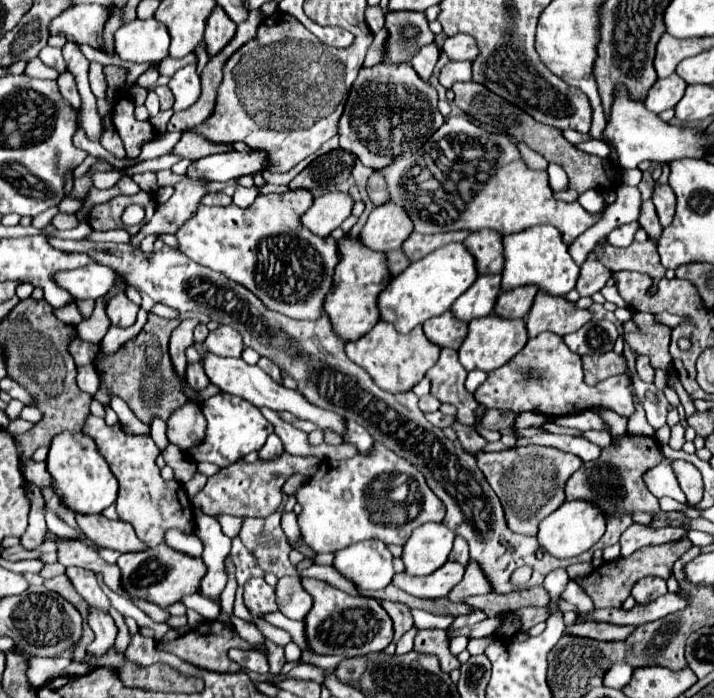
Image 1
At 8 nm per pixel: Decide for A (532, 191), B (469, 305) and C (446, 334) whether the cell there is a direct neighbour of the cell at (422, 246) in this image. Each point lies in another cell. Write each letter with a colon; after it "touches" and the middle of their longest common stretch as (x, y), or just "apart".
A: touches (439, 233)
B: apart
C: apart

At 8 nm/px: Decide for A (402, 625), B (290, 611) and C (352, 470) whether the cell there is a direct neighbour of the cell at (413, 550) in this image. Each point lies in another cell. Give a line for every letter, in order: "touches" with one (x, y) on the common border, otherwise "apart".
A: apart
B: apart
C: touches (418, 527)

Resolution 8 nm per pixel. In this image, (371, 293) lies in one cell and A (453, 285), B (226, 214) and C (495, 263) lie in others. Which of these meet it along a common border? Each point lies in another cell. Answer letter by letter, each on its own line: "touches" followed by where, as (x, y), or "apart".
A: touches (377, 298)
B: touches (330, 286)
C: apart

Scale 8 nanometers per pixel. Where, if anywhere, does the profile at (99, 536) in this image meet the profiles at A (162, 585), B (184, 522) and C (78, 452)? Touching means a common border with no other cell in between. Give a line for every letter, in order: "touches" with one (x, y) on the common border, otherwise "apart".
A: touches (134, 551)
B: touches (134, 532)
C: touches (88, 514)

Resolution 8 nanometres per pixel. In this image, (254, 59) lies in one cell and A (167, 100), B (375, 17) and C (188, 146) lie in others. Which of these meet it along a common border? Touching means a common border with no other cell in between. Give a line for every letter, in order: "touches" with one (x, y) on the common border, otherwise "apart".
A: apart
B: touches (368, 28)
C: touches (206, 138)

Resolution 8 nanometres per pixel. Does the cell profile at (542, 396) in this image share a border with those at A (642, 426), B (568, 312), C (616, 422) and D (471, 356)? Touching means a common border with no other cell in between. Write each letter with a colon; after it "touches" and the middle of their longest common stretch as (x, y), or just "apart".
A: touches (634, 406)
B: touches (550, 332)
C: touches (614, 412)
D: touches (511, 358)

